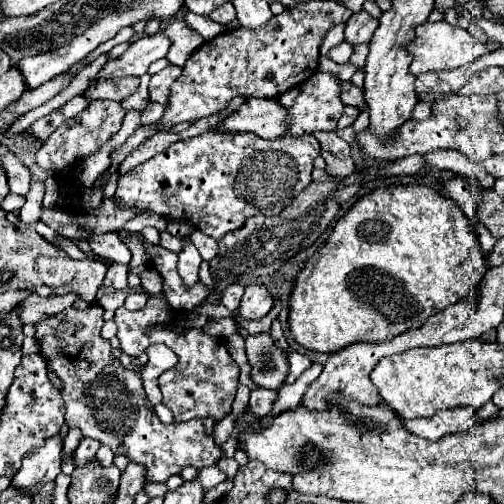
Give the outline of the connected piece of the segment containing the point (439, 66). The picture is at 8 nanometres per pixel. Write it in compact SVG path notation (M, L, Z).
M446 20L434 22L434 24L424 22L414 30L414 34L416 34L414 40L406 46L406 50L414 56L414 60L410 64L410 72L414 76L424 74L424 72L444 70L444 68L460 68L464 64L470 64L478 56L482 56L482 52L486 52L486 46L482 42L478 42L476 38L472 38L468 30L450 26Z

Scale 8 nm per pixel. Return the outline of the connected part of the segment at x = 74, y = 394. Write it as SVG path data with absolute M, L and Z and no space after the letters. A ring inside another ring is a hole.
M92 304L88 310L68 308L66 312L62 312L62 316L52 316L50 320L44 320L42 324L36 324L36 340L38 340L38 344L40 344L40 354L50 362L50 366L56 370L56 374L58 374L60 380L64 382L64 386L62 386L62 398L64 398L64 402L66 402L66 422L68 422L68 426L70 426L70 428L78 426L84 436L94 438L94 440L98 440L100 444L110 446L114 454L124 454L128 460L138 460L138 464L142 464L142 466L146 468L146 480L148 480L148 482L166 482L172 474L180 474L184 466L194 466L194 468L200 470L200 468L204 468L204 466L216 466L216 462L218 462L220 458L226 458L224 450L222 450L222 448L216 444L216 440L214 440L214 424L216 424L214 418L202 418L202 420L196 418L196 420L182 422L182 424L176 424L176 422L172 422L172 424L162 424L162 422L160 422L160 418L156 416L154 408L150 408L150 404L148 404L148 400L146 400L140 374L138 374L136 370L126 370L118 360L114 360L112 354L110 354L110 350L112 350L110 342L100 336L100 328L102 328L102 324L104 324L102 314L104 314L104 310L102 310L100 306L96 306L96 304Z

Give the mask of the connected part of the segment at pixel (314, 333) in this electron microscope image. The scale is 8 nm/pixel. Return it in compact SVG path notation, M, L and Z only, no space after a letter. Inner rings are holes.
M422 184L378 188L360 198L350 212L338 220L326 244L298 274L296 288L290 296L290 334L306 350L326 354L356 342L386 342L424 326L430 316L464 300L470 292L476 308L478 293L473 292L484 274L486 258L478 234L454 200Z

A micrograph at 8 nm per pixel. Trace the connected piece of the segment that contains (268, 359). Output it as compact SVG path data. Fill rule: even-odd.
M270 332L250 334L246 338L246 356L252 366L252 382L260 388L280 390L288 376L288 352L272 340Z

